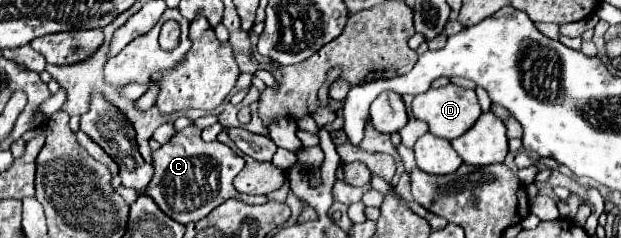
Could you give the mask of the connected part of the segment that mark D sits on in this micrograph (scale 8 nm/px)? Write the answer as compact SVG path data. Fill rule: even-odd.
M445 85L445 87L429 89L423 95L417 95L413 99L413 113L415 113L417 119L421 119L429 125L429 133L453 141L453 139L461 137L463 133L467 133L467 129L471 129L475 125L475 121L479 119L479 115L483 111L481 111L481 105L479 105L473 89Z

